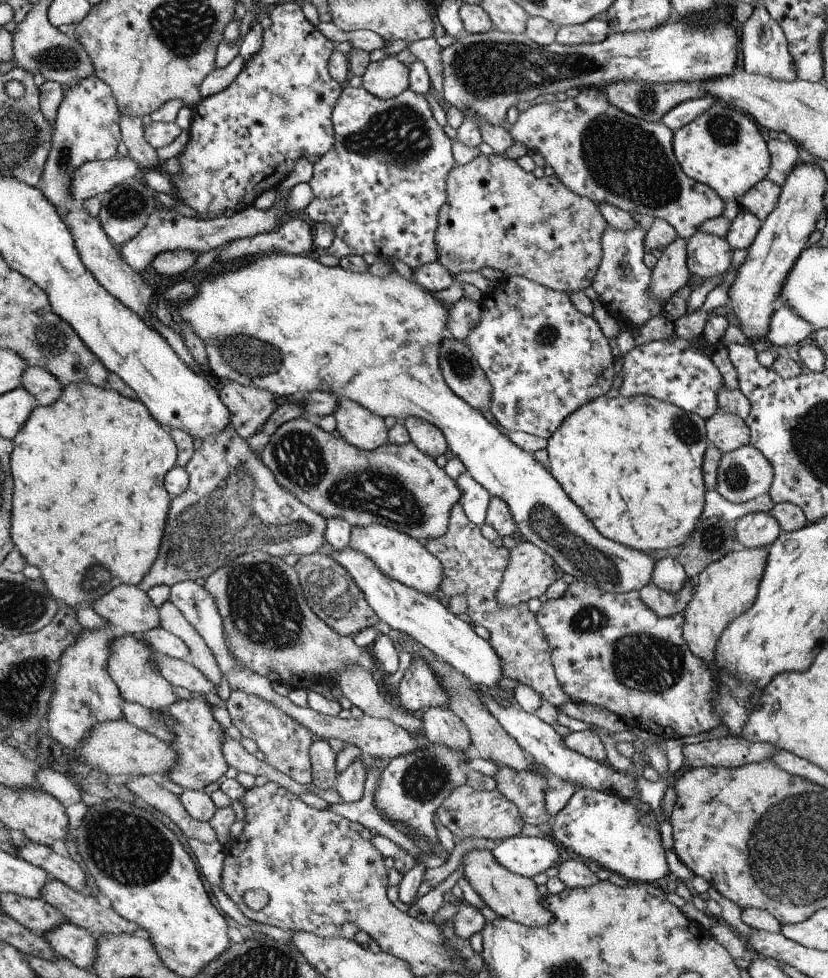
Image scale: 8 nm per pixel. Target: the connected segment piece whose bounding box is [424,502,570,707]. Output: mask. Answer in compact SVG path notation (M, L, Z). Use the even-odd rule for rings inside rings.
M459 502L450 511L447 531L442 536L428 539L424 546L442 563L443 579L439 584L442 594L450 599L456 595L465 596L465 617L473 625L484 626L490 632L490 639L487 641L500 657L503 676L532 687L532 690L556 707L570 699L564 694L556 678L549 642L536 620L535 613L529 609L527 603L510 606L503 605L497 599L498 586L503 581L510 550L498 542L488 541L482 535L480 527L470 522Z

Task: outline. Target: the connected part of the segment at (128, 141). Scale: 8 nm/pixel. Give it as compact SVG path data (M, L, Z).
M122 113L121 127L122 142L126 145L129 156L140 164L142 172L154 168L162 170L156 149L146 142L142 117Z

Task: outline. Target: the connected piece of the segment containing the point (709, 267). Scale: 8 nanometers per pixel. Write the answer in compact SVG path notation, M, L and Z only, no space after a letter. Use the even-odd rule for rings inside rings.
M696 231L687 240L687 267L701 279L724 274L732 262L733 248L724 237Z

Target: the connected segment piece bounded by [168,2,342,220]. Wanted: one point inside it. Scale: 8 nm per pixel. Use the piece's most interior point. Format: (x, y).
(245, 140)

